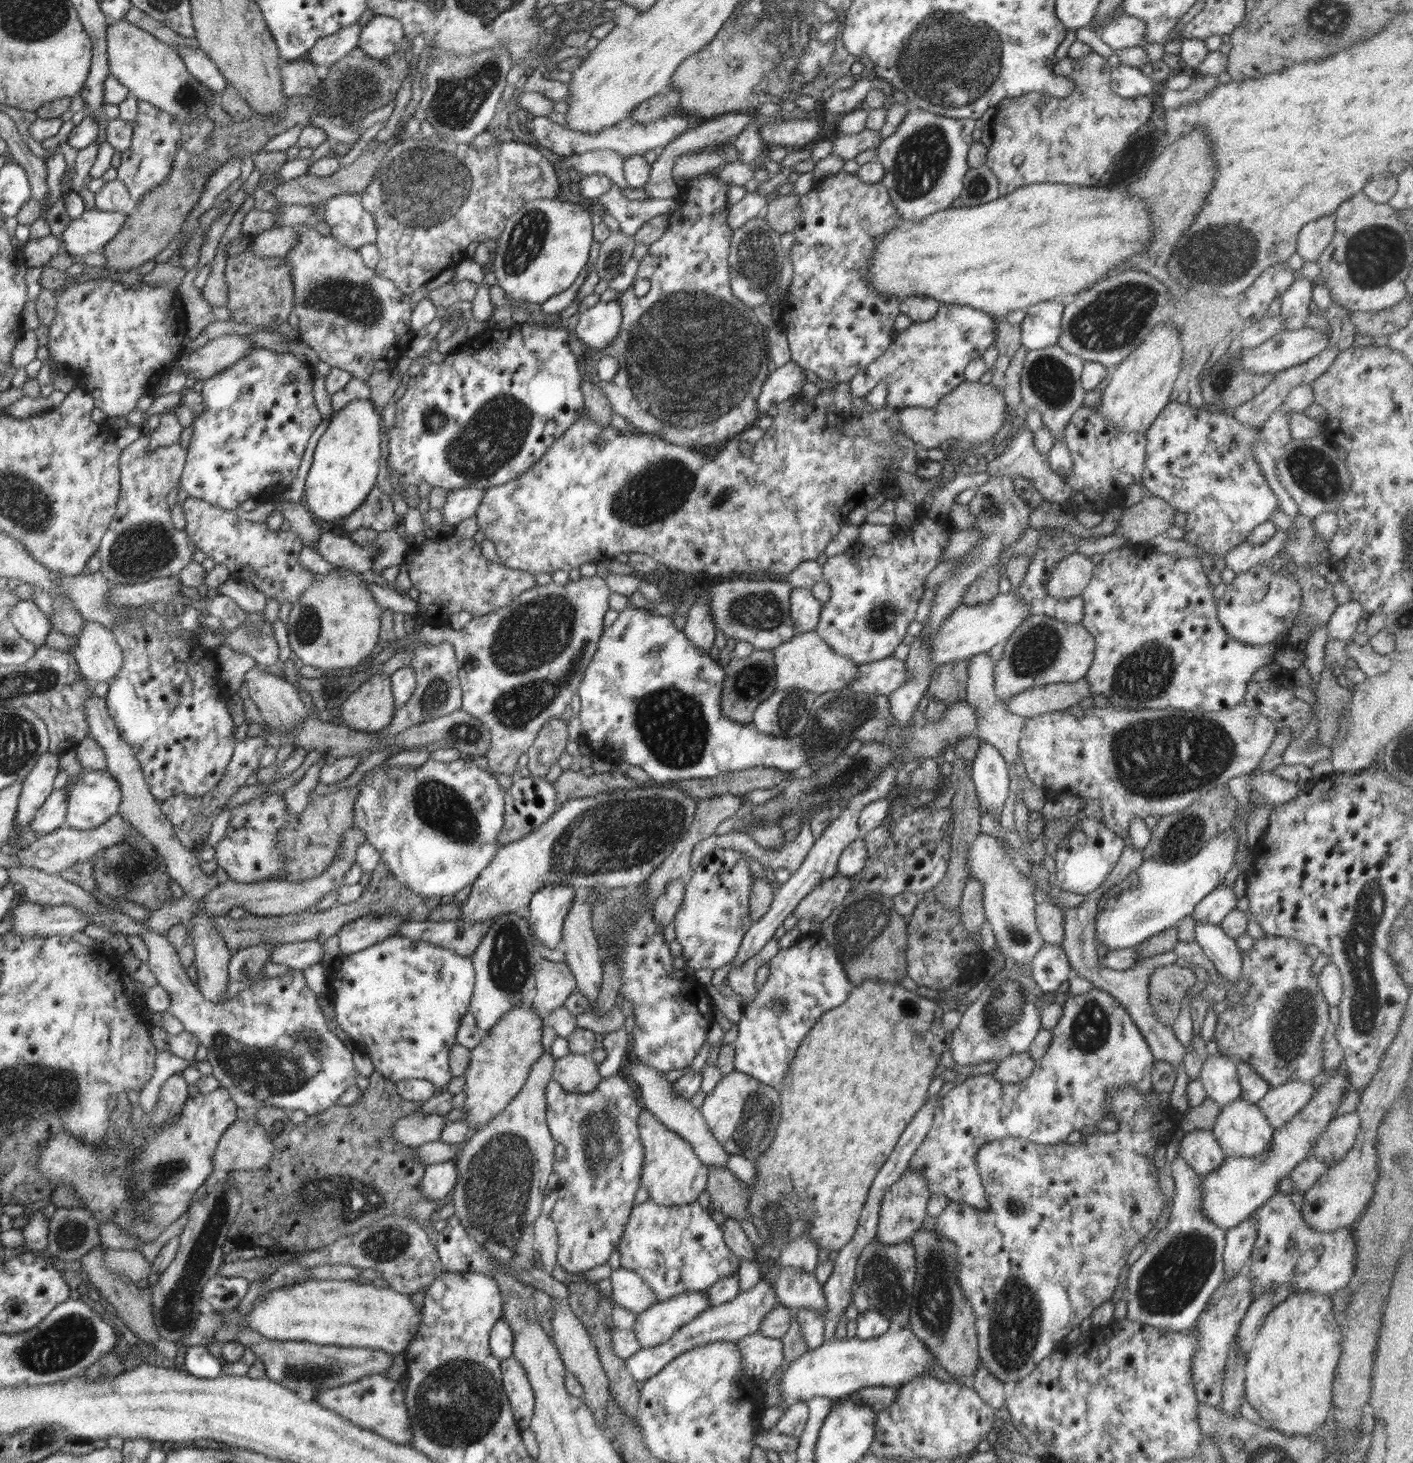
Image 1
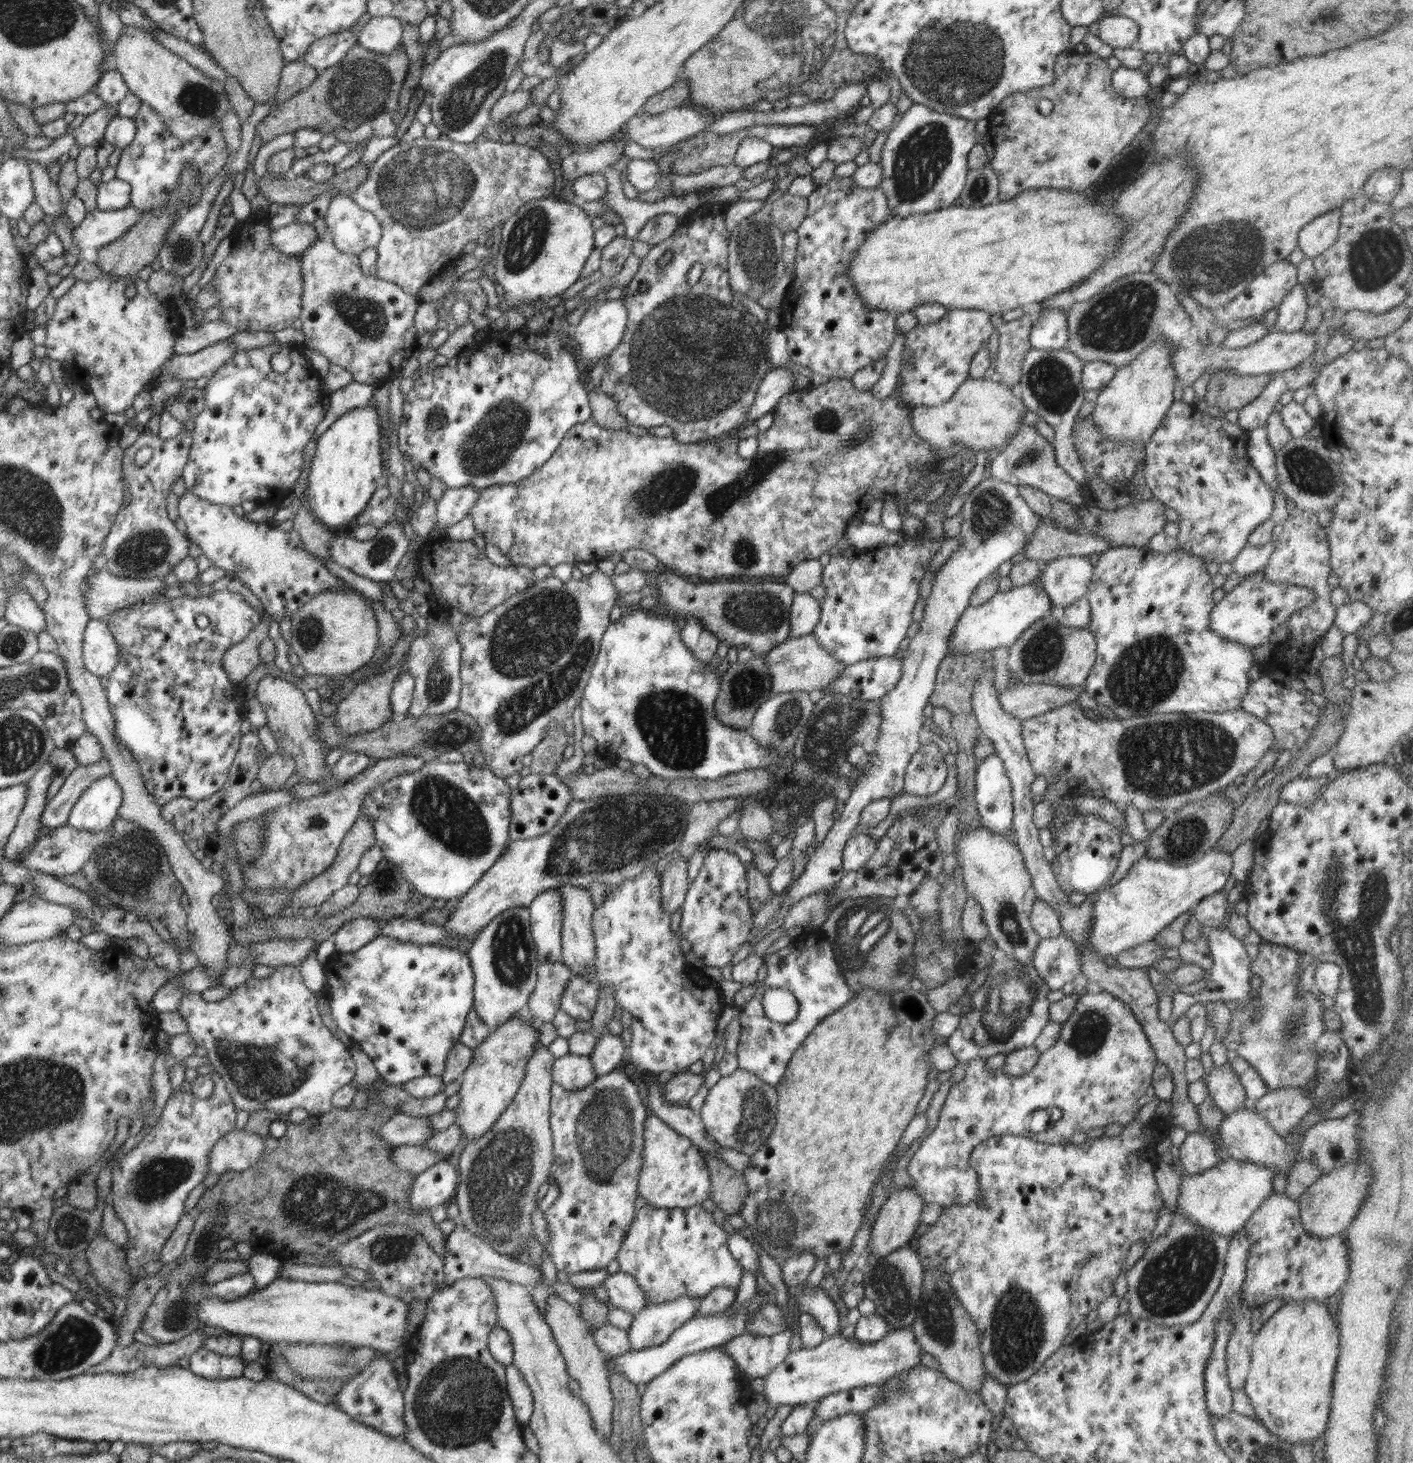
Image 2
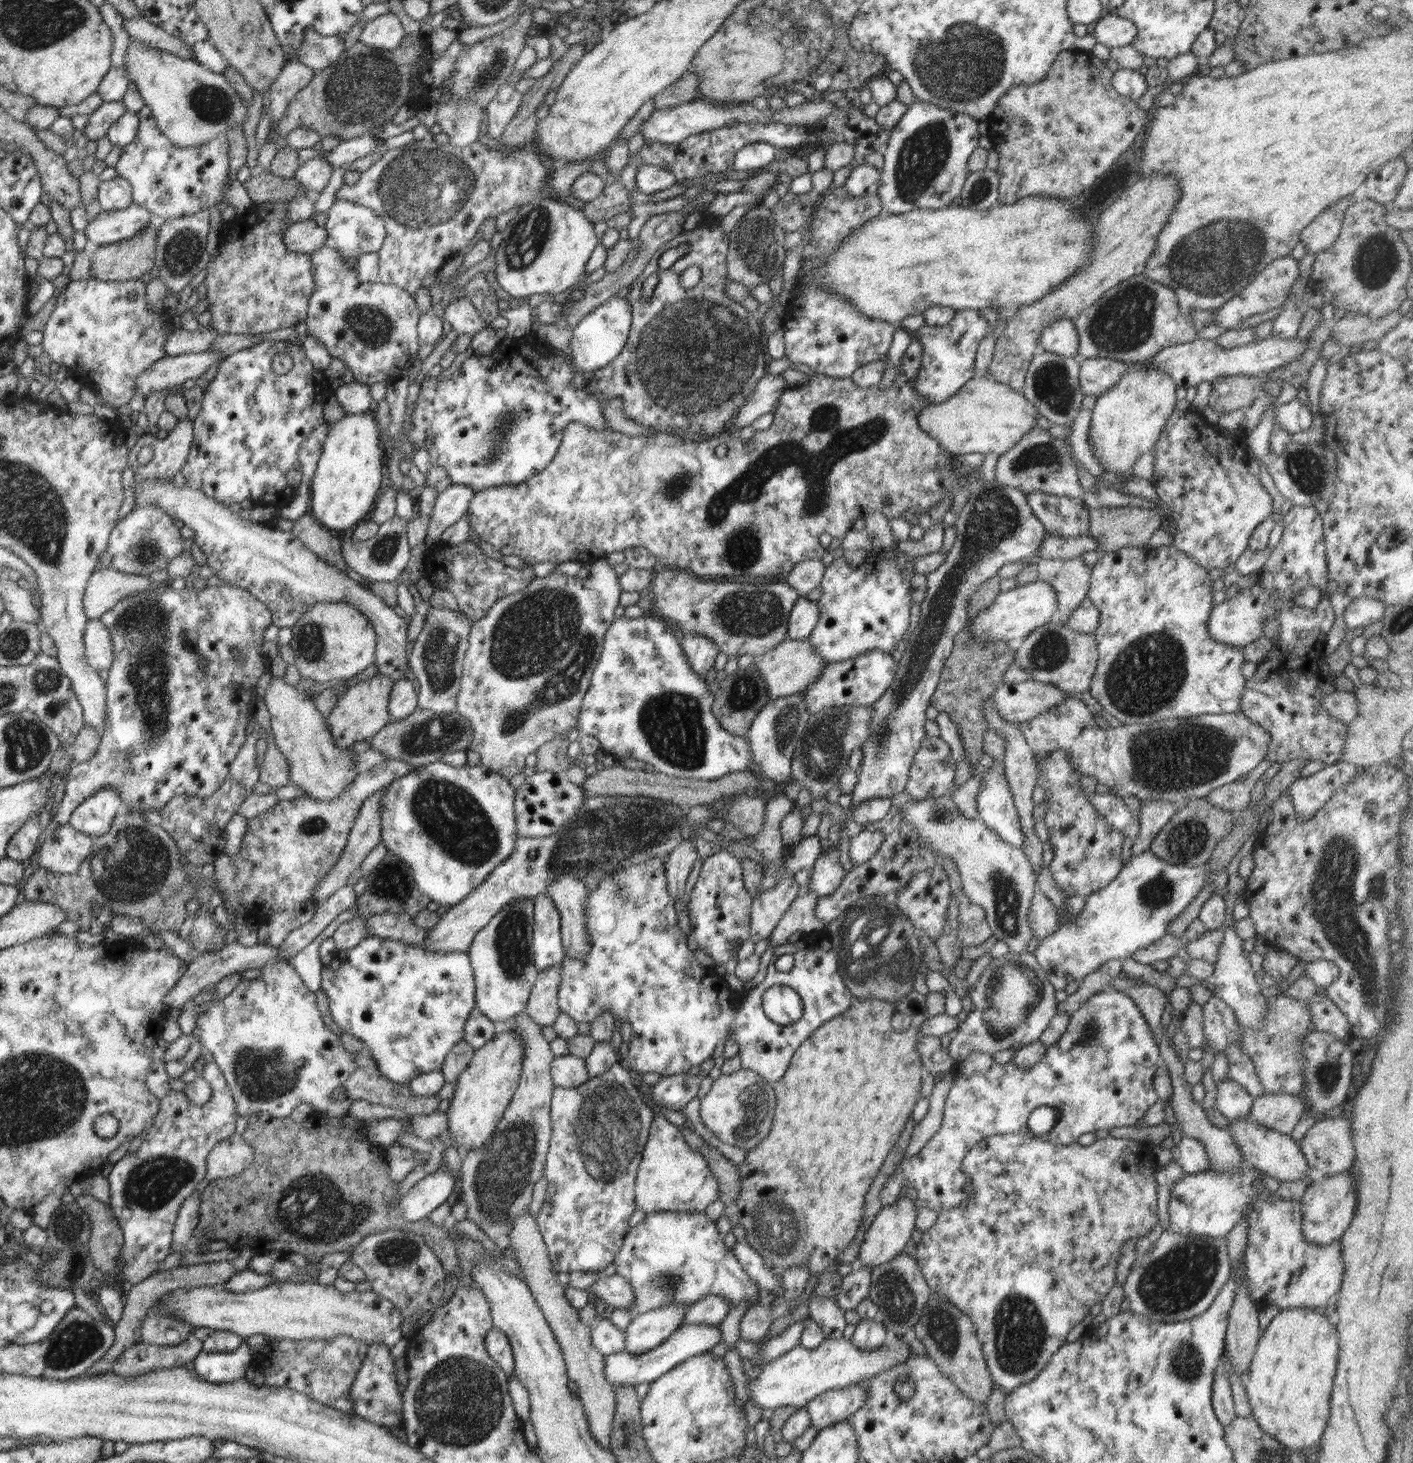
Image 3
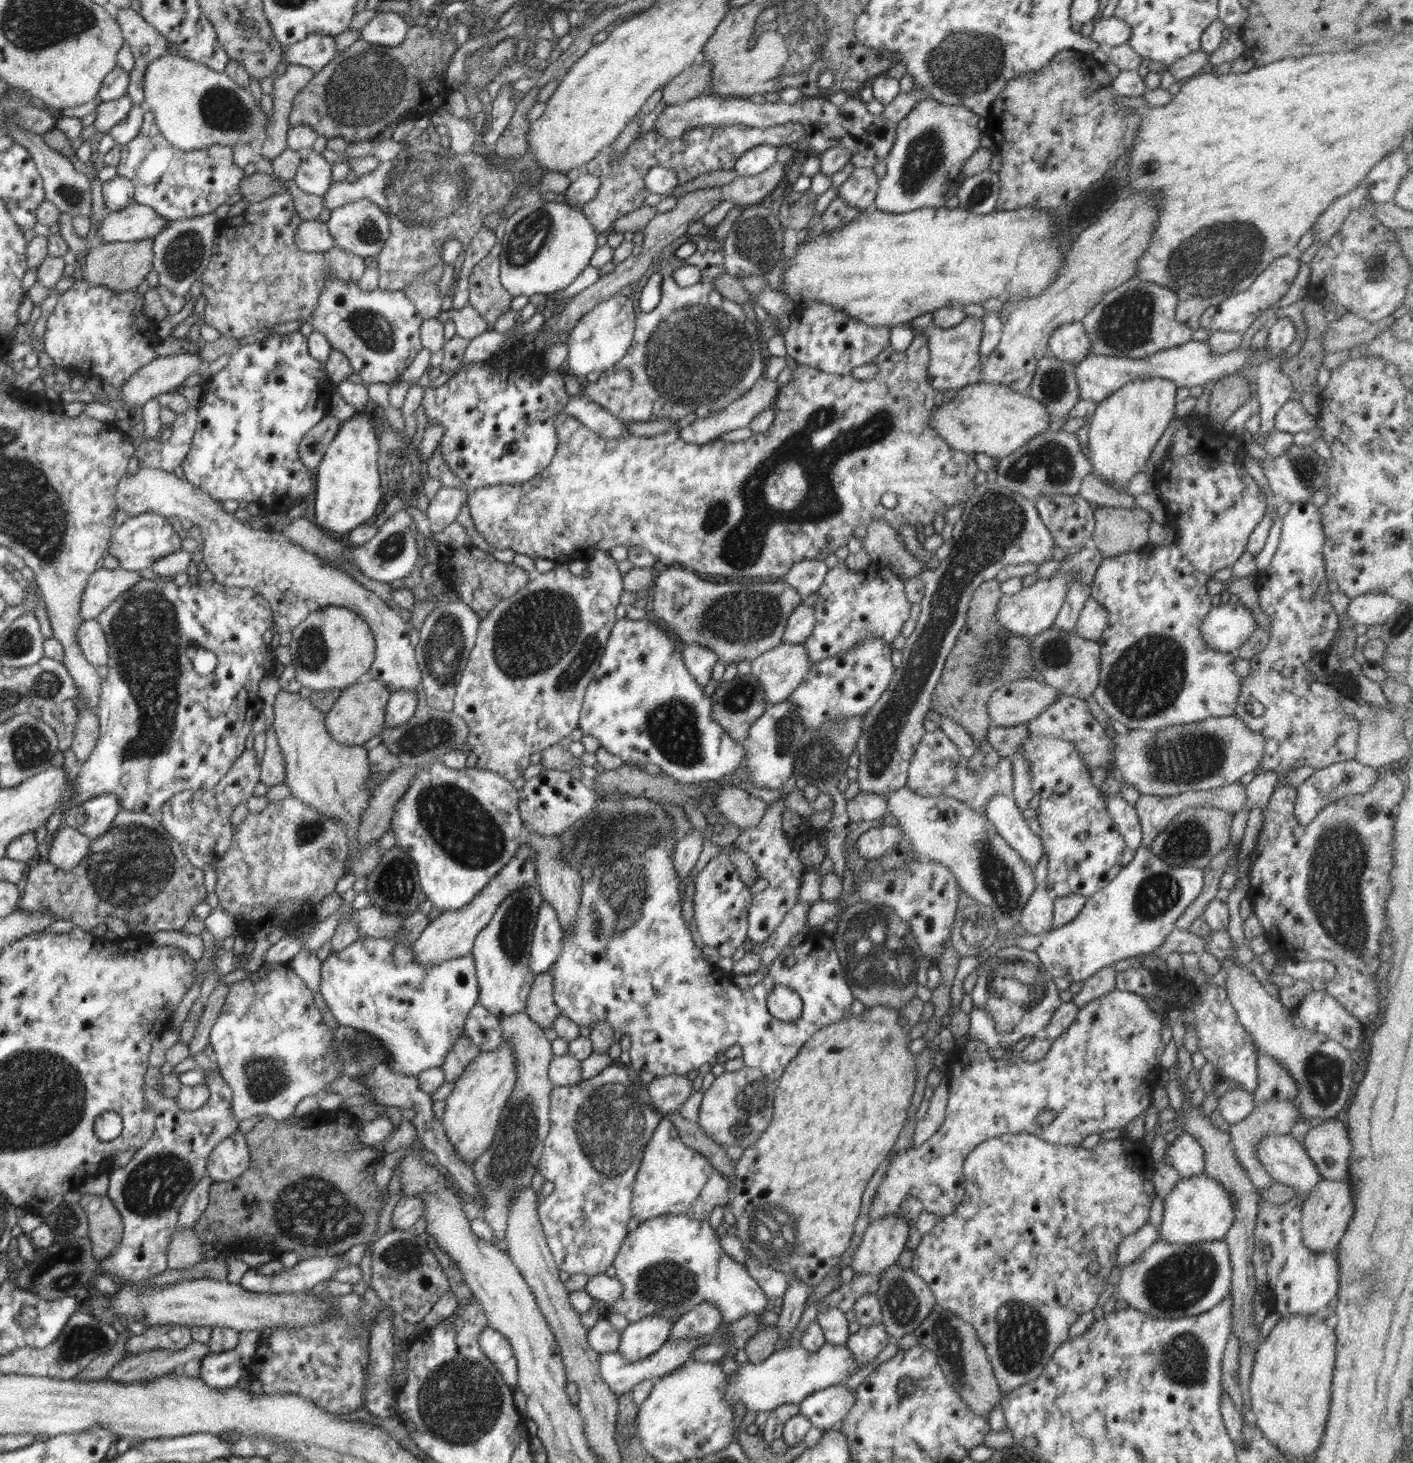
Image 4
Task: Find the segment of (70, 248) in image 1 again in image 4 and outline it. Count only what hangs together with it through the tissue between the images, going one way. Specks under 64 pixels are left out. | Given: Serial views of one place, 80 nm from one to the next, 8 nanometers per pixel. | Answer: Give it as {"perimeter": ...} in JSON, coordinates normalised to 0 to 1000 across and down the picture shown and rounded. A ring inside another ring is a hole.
{"perimeter":[[[93,139],[84,144],[78,144],[72,148],[69,161],[75,166],[106,163],[121,152],[105,141]]]}

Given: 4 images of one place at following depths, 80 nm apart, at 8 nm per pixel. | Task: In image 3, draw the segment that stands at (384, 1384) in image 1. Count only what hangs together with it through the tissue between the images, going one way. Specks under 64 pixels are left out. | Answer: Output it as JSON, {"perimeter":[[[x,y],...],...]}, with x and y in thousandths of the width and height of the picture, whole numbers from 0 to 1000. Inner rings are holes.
{"perimeter":[[[271,917],[262,919],[259,928],[257,930],[255,936],[253,937],[248,949],[248,965],[258,971],[261,971],[275,977],[279,975],[284,975],[285,958],[285,954],[282,951],[280,937],[276,921]]]}

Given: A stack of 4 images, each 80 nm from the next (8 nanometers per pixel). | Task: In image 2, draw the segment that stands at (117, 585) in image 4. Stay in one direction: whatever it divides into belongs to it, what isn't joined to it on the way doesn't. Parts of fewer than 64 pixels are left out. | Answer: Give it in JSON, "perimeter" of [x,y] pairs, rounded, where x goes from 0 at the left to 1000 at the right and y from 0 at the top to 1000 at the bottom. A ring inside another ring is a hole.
{"perimeter":[[[74,389],[71,390],[67,390],[62,399],[63,401],[62,401],[59,406],[59,410],[62,421],[64,423],[74,425],[82,417],[93,414],[96,411],[107,411],[108,409],[113,407],[118,403],[117,398],[113,394],[96,396],[80,394]]]}

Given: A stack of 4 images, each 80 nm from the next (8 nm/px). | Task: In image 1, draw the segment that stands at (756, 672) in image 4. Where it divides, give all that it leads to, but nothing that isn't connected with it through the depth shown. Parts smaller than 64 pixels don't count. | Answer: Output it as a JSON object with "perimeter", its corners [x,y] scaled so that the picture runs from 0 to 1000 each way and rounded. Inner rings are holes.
{"perimeter":[[[576,431],[573,432],[563,433],[558,438],[547,444],[548,459],[549,461],[548,470],[555,472],[565,470],[577,476],[590,472],[599,471],[607,463],[607,455],[589,444],[586,440],[580,436]]]}

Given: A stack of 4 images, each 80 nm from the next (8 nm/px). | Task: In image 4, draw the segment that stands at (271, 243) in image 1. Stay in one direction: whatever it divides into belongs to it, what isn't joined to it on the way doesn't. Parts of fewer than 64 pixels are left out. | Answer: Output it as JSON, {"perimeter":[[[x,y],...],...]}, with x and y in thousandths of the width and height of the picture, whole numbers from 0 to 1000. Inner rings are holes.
{"perimeter":[[[225,149],[212,152],[209,159],[209,166],[212,171],[229,173],[236,168],[236,165],[231,152]]]}

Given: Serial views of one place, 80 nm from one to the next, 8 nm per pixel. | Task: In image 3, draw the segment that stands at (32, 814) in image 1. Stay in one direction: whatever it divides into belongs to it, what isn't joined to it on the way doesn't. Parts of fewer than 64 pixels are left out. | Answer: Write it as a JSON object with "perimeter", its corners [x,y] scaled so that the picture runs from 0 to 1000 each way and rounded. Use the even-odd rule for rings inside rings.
{"perimeter":[[[21,559],[18,563],[10,569],[10,571],[6,576],[5,586],[15,589],[23,585],[30,572],[28,559]]]}

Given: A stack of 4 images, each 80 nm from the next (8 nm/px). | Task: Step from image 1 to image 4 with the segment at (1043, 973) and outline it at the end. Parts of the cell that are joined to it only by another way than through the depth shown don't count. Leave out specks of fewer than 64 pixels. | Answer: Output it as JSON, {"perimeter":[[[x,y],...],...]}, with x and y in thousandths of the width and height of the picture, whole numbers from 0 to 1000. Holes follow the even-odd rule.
{"perimeter":[[[808,578],[804,581],[799,591],[794,593],[784,606],[770,613],[762,627],[738,639],[737,645],[732,651],[745,668],[749,677],[756,677],[758,671],[768,671],[776,663],[786,660],[791,656],[808,652],[812,653],[816,649],[820,649],[825,640],[831,636],[832,629],[849,611],[851,604],[851,594],[827,593],[812,578]]]}

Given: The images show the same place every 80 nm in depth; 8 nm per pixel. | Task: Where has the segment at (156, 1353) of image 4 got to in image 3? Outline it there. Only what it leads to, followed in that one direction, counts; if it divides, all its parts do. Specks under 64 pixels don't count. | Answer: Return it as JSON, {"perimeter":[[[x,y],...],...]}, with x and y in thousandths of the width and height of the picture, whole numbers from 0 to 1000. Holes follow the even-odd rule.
{"perimeter":[[[137,912],[132,913],[128,919],[123,920],[112,920],[110,919],[95,917],[89,921],[79,933],[79,938],[86,941],[93,941],[104,938],[110,936],[120,936],[122,934],[129,934],[133,930],[137,930],[139,926],[144,922],[144,917],[140,916]]]}

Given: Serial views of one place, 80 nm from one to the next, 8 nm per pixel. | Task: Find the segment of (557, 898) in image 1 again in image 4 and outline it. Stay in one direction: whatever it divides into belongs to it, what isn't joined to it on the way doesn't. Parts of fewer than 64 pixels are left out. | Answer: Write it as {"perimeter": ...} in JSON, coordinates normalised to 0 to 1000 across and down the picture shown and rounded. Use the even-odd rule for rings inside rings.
{"perimeter":[[[384,616],[376,643],[376,655],[374,661],[379,666],[389,664],[397,651],[399,637],[396,633],[393,623],[389,617]]]}

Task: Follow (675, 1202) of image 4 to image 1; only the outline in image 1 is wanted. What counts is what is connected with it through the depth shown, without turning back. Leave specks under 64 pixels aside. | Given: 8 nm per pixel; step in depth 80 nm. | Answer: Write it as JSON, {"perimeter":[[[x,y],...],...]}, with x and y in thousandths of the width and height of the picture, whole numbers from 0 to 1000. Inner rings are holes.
{"perimeter":[[[459,759],[453,759],[452,768],[456,785],[454,811],[459,813],[459,820],[469,824],[481,824],[493,821],[497,814],[500,813],[502,798],[495,795],[487,781],[473,772]]]}

